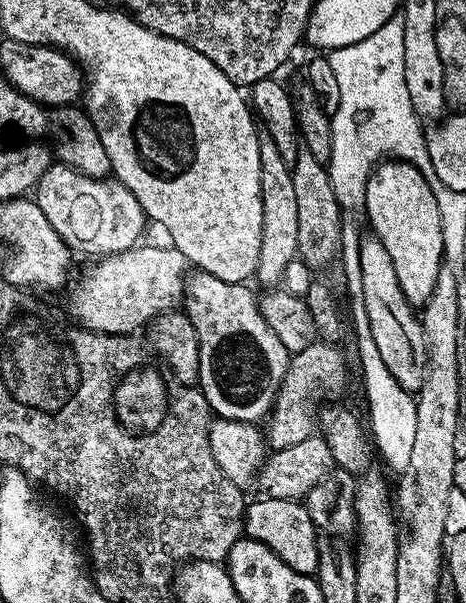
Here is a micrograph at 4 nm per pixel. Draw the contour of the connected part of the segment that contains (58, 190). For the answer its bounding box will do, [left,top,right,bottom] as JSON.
[35,164,146,258]

